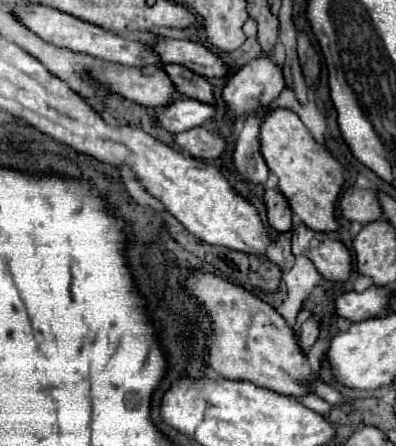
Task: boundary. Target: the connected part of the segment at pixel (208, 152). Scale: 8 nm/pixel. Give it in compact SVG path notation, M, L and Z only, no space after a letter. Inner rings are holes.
M196 126L184 132L178 132L174 136L174 142L192 158L200 158L200 160L212 160L218 158L224 148L226 148L226 140L214 132L208 130L206 126Z

